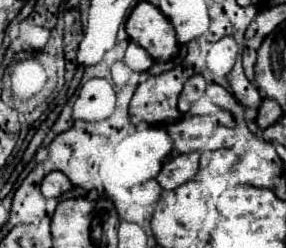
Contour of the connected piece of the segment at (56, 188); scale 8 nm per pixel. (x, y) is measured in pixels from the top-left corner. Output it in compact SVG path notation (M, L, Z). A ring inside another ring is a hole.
M49 172L45 178L43 178L43 182L41 182L41 192L43 192L43 196L45 198L51 198L51 196L59 196L61 192L65 192L65 190L69 190L69 180L67 180L67 176L63 174L63 172Z

